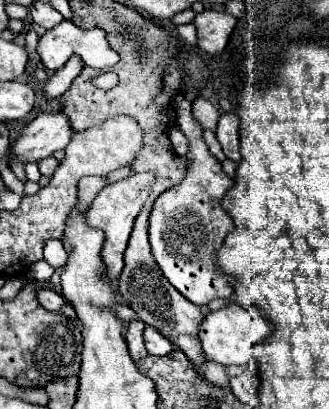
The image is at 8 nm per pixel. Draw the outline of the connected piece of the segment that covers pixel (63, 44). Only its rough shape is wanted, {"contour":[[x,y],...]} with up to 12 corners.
{"contour":[[71,21],[45,31],[37,55],[59,71],[71,55],[89,67],[113,67],[119,55],[101,29]]}

